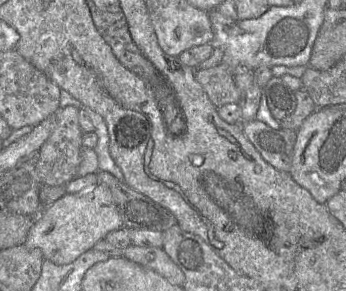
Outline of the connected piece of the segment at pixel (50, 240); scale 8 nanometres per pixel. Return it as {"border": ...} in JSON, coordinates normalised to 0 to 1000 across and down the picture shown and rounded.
{"border":[[[277,632],[223,667],[188,667],[142,708],[127,708],[81,797],[69,842],[116,856],[127,890],[191,911],[266,856],[324,794],[355,780],[355,759],[327,691],[318,649]]]}

